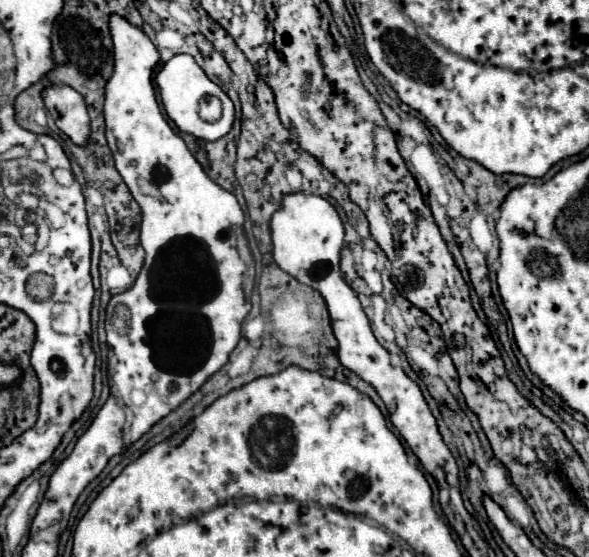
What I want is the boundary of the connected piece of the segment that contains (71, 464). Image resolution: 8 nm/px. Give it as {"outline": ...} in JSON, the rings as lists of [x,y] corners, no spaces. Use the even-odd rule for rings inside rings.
{"outline":[[[122,16],[110,18],[110,34],[114,40],[114,74],[106,84],[106,136],[116,160],[116,170],[124,178],[134,200],[140,204],[140,244],[146,250],[146,262],[134,286],[116,294],[106,308],[106,334],[110,346],[108,384],[112,396],[106,400],[88,432],[78,438],[72,454],[52,474],[38,514],[32,520],[32,534],[46,530],[52,524],[58,524],[60,530],[64,530],[80,492],[106,468],[108,460],[122,454],[158,420],[174,412],[228,362],[230,352],[240,340],[242,320],[250,312],[250,290],[246,288],[254,288],[255,284],[255,261],[243,230],[244,212],[236,196],[208,178],[186,142],[170,128],[158,108],[152,86],[152,72],[160,62],[156,46],[140,28],[132,26]],[[138,180],[150,180],[150,184],[158,188],[160,198],[144,196]],[[136,394],[140,394],[138,402],[134,402]]]}

